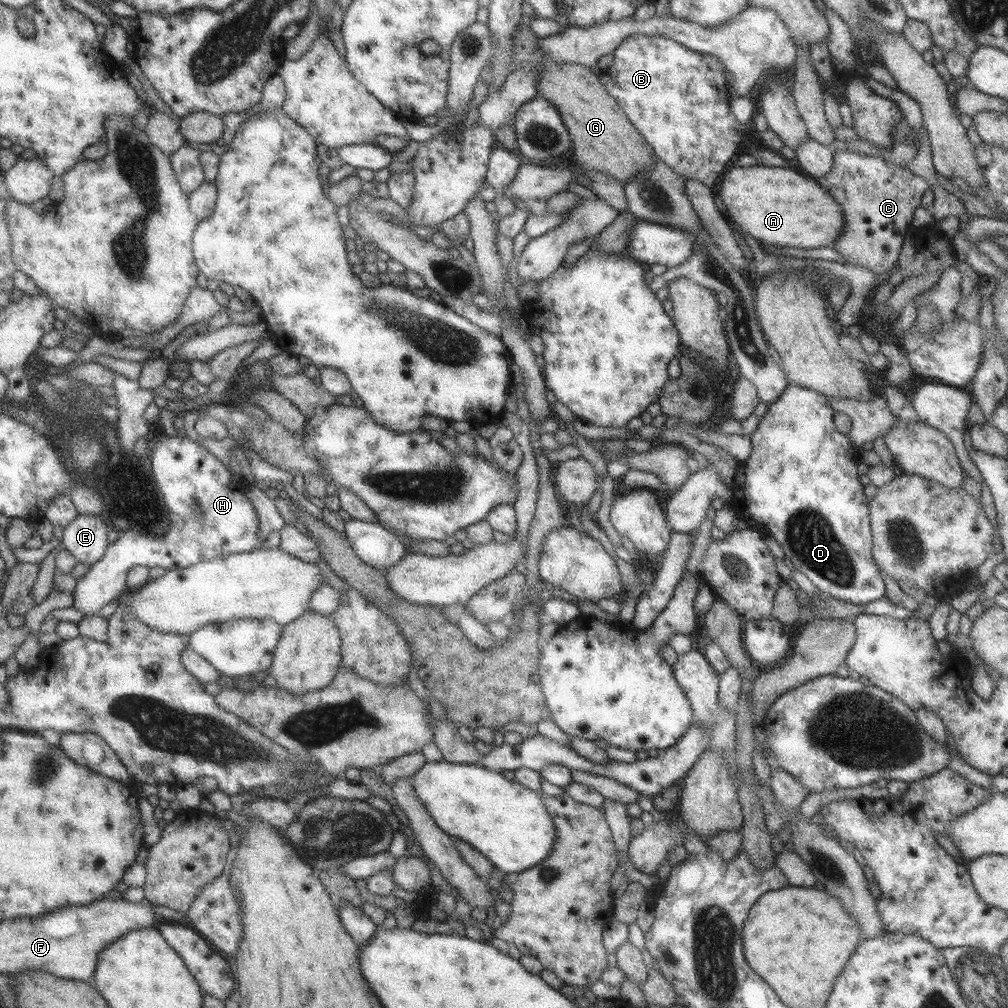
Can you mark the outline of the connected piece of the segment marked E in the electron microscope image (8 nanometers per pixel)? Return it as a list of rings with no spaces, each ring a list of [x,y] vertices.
[[[77,514],[76,517],[62,530],[61,541],[64,549],[70,552],[78,563],[85,563],[88,568],[104,556],[107,548],[107,528],[97,515]]]

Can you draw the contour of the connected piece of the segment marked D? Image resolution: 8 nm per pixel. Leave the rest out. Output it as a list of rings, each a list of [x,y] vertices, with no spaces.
[[[788,384],[787,388],[781,394],[773,399],[771,404],[766,405],[766,411],[759,418],[759,423],[755,430],[748,435],[750,443],[752,444],[749,458],[742,462],[743,468],[741,472],[735,476],[733,480],[732,494],[733,501],[732,507],[737,510],[739,518],[745,520],[749,527],[756,528],[761,526],[769,532],[777,544],[782,548],[784,557],[791,561],[793,568],[803,573],[807,579],[813,583],[816,590],[827,594],[839,601],[847,603],[865,604],[884,597],[885,588],[883,580],[877,571],[874,560],[871,556],[872,536],[870,531],[870,520],[868,515],[868,502],[865,495],[863,495],[863,485],[859,482],[859,472],[856,469],[857,462],[857,447],[848,439],[847,435],[837,432],[834,427],[832,419],[834,411],[827,404],[826,396],[813,392],[803,386],[795,386],[795,384]]]

